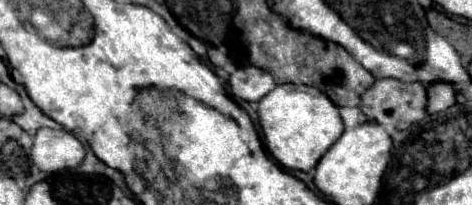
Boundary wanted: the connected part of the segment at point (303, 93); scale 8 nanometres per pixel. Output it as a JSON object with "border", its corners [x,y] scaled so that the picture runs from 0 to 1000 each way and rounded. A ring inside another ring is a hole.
{"border":[[[621,410],[583,420],[544,517],[559,702],[574,761],[612,829],[663,829],[680,751],[722,663],[727,595],[697,478],[667,439],[633,439]]]}

